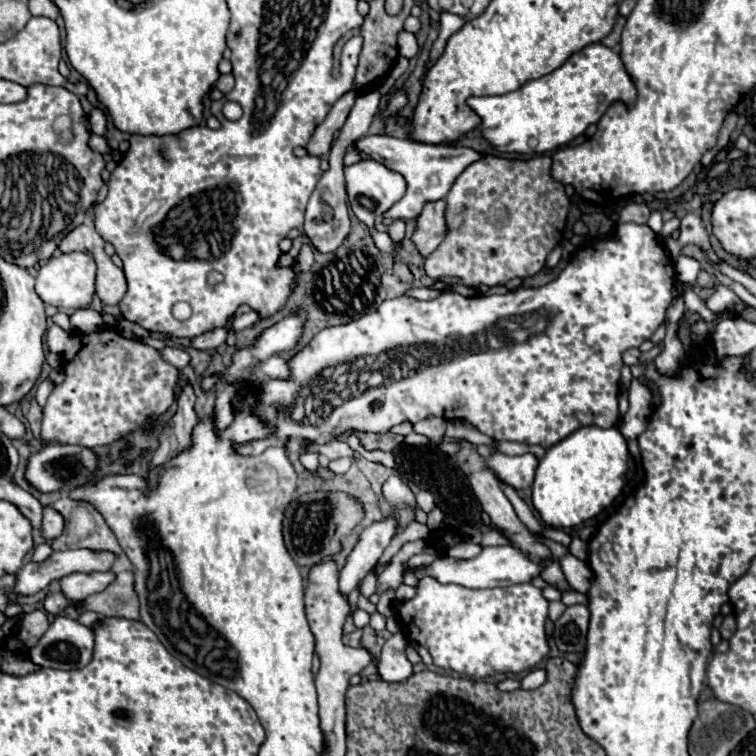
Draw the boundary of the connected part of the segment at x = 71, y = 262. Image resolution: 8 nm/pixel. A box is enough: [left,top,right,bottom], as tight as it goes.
[35,252,95,310]

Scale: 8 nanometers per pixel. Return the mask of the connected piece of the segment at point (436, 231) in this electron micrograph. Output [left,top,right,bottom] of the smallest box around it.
[411,200,447,258]

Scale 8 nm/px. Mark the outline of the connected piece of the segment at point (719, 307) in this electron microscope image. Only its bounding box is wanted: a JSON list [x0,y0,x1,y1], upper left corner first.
[705,286,741,312]

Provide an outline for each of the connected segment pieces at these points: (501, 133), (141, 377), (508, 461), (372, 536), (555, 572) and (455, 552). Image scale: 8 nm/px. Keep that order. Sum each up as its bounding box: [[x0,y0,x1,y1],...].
[[467,44,635,154],[41,324,179,448],[487,454,537,490],[339,518,397,596],[541,560,569,592],[446,542,482,559]]

